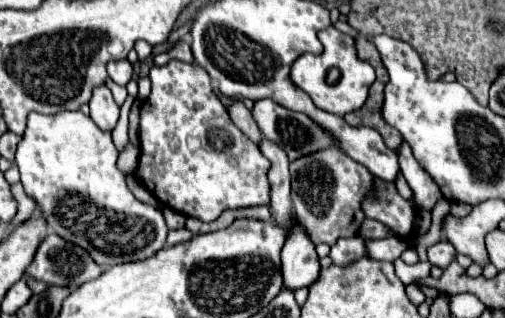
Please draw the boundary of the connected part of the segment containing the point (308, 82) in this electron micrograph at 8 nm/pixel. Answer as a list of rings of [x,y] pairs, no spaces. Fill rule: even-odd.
[[[328,26],[326,30],[322,30],[318,38],[324,44],[324,52],[318,56],[302,54],[292,64],[292,82],[298,88],[302,88],[314,100],[314,104],[324,112],[344,116],[352,110],[358,110],[364,104],[364,98],[368,96],[368,90],[376,78],[374,68],[356,56],[354,38],[338,32],[334,26]]]

